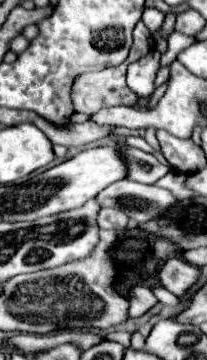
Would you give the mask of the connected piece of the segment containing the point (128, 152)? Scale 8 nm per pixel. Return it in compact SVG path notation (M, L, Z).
M122 146L124 160L128 164L128 178L142 182L142 184L154 184L158 178L170 172L168 166L164 166L156 156L142 152L138 148Z

